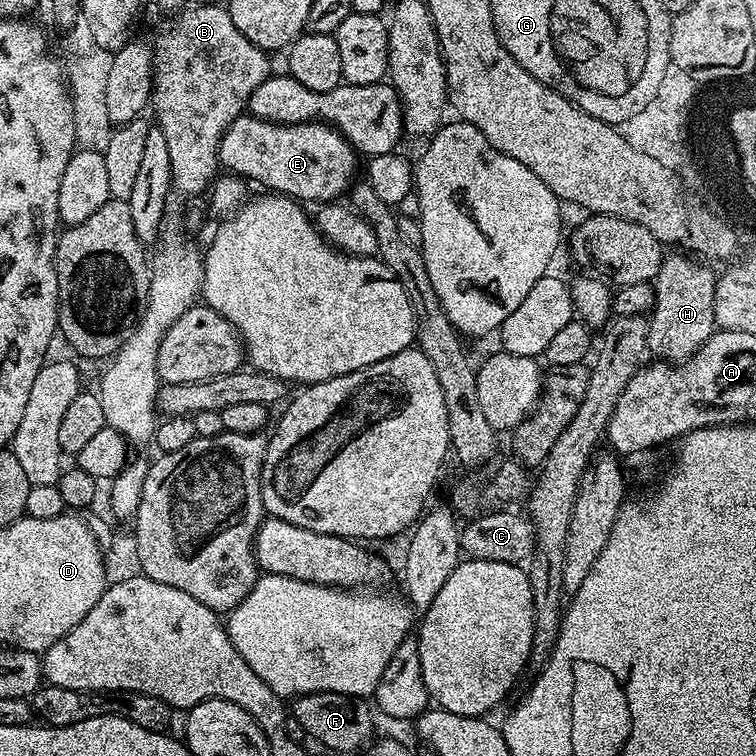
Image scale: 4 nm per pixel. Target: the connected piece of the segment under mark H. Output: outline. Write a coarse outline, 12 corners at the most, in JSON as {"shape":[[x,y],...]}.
{"shape":[[665,255],[648,352],[690,359],[718,328],[717,273]]}

